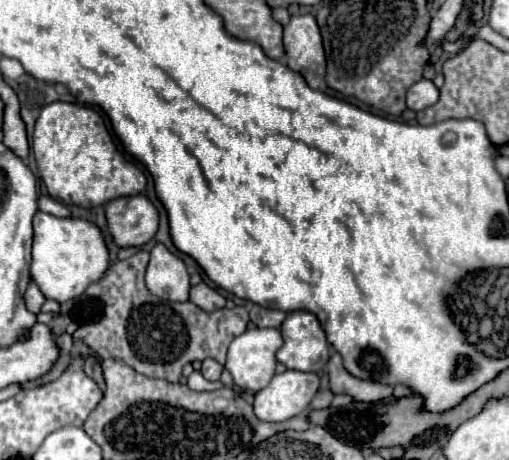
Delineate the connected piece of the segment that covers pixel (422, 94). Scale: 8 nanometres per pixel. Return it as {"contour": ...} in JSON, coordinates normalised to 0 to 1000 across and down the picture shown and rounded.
{"contour":[[[823,174],[800,196],[800,230],[815,243],[855,226],[862,213],[862,196],[851,187],[847,174]]]}

